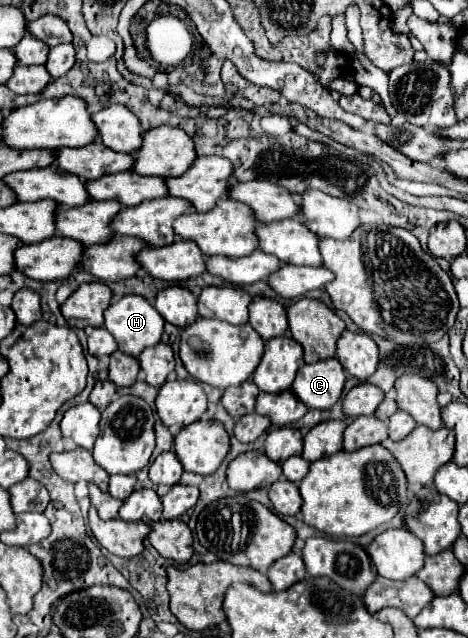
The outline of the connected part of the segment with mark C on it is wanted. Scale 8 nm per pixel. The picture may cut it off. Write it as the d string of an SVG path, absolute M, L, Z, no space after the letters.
M337 358L315 364L301 364L293 382L293 392L307 408L329 410L343 392L345 370Z

